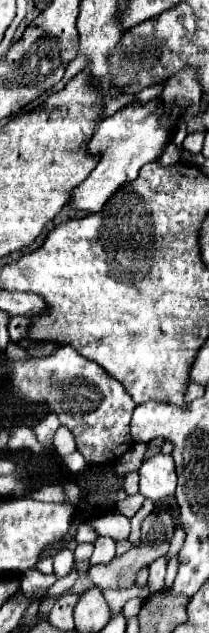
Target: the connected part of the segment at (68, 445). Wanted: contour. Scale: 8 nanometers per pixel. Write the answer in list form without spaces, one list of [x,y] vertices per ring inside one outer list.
[[[60,427],[54,435],[54,447],[56,447],[56,453],[60,457],[68,457],[70,453],[76,451],[76,441],[74,441],[74,435],[70,433],[68,427]]]

